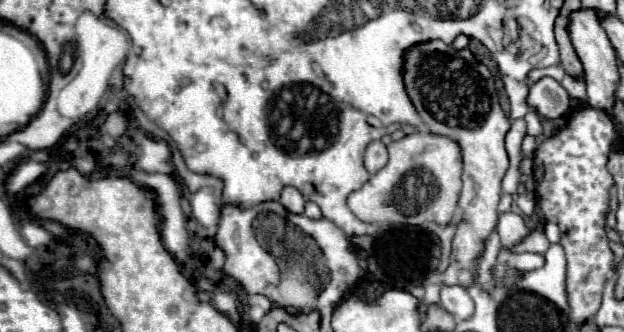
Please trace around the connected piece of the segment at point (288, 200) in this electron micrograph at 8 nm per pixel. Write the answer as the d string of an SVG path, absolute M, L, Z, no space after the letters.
M285 186L285 188L283 188L279 202L281 202L289 212L295 212L295 214L303 212L303 206L305 206L303 194L297 192L297 188L293 188L293 186Z

